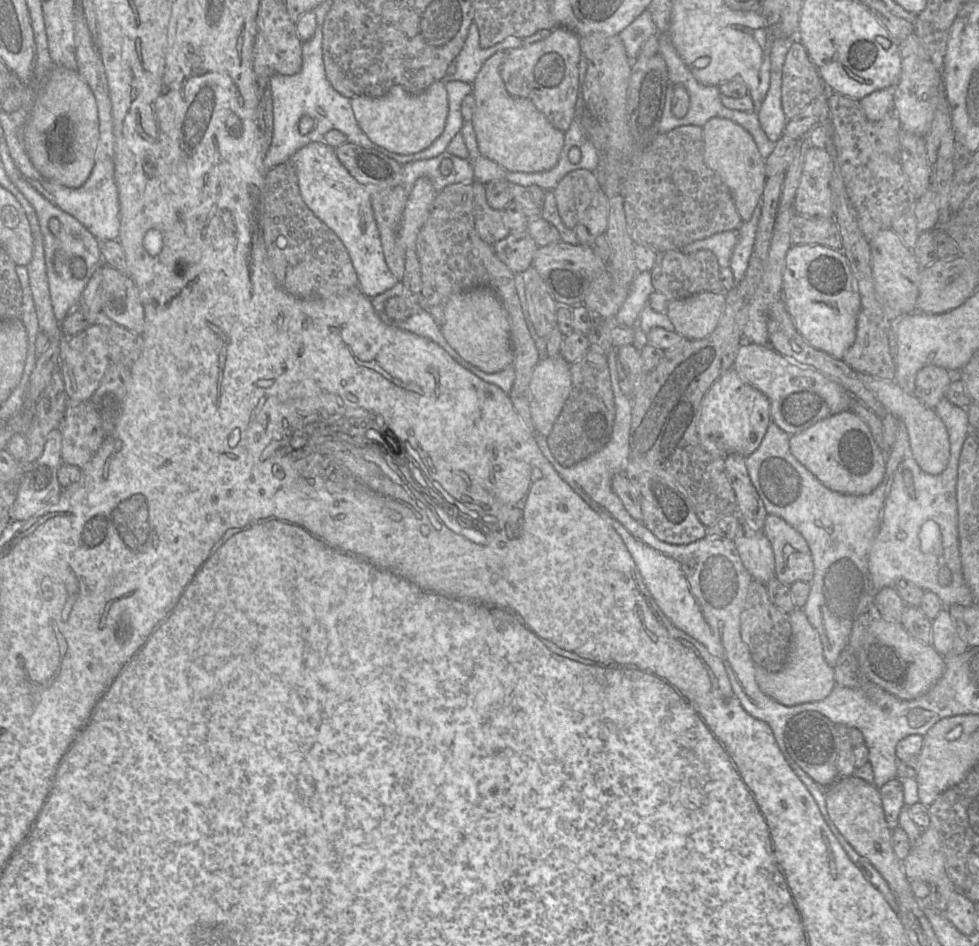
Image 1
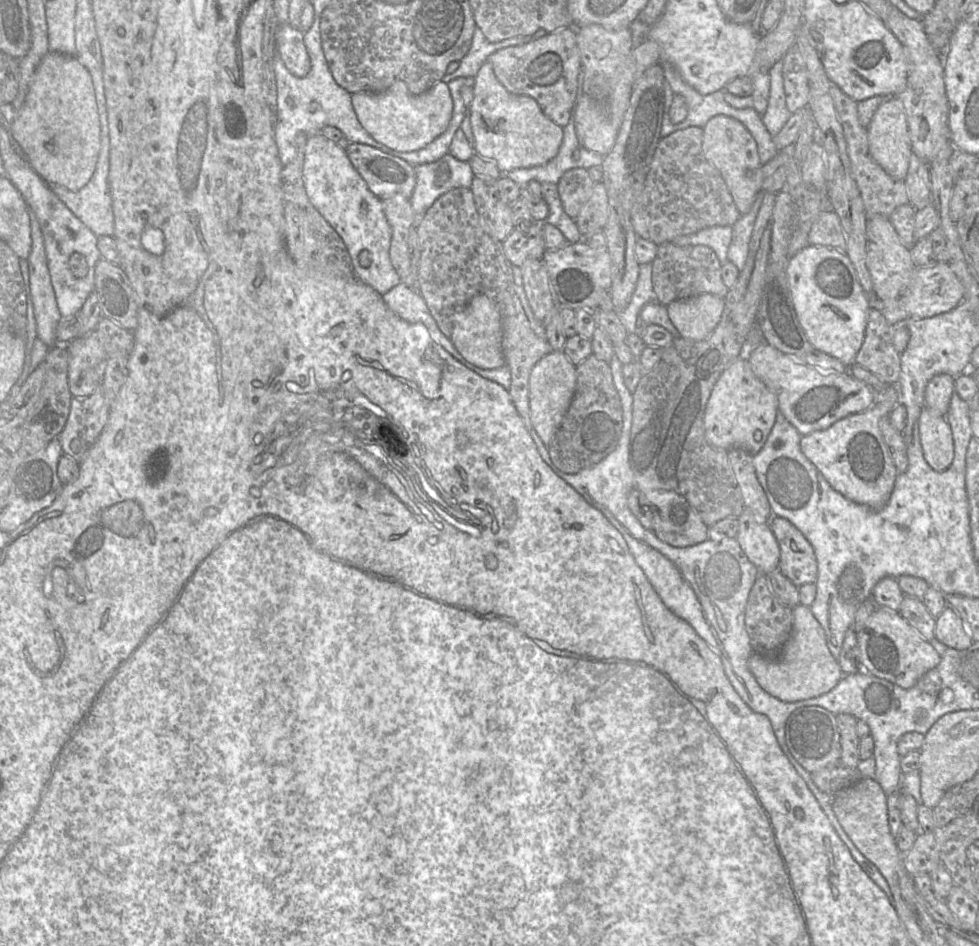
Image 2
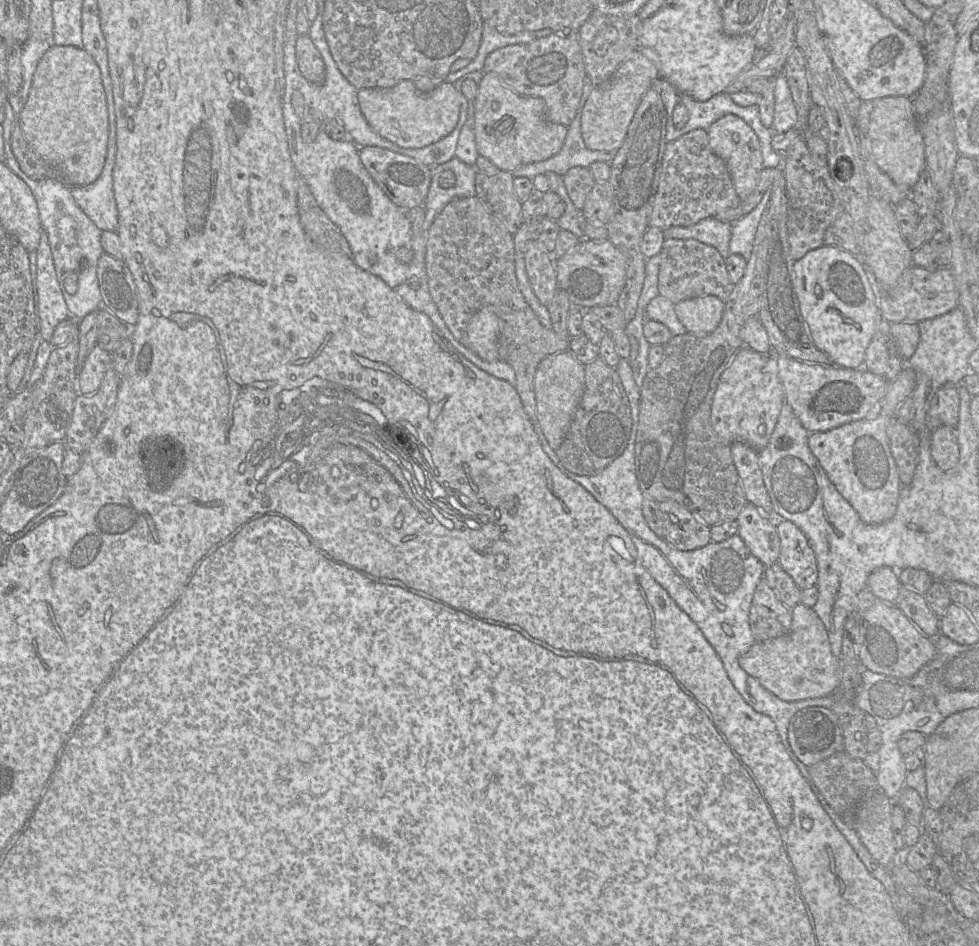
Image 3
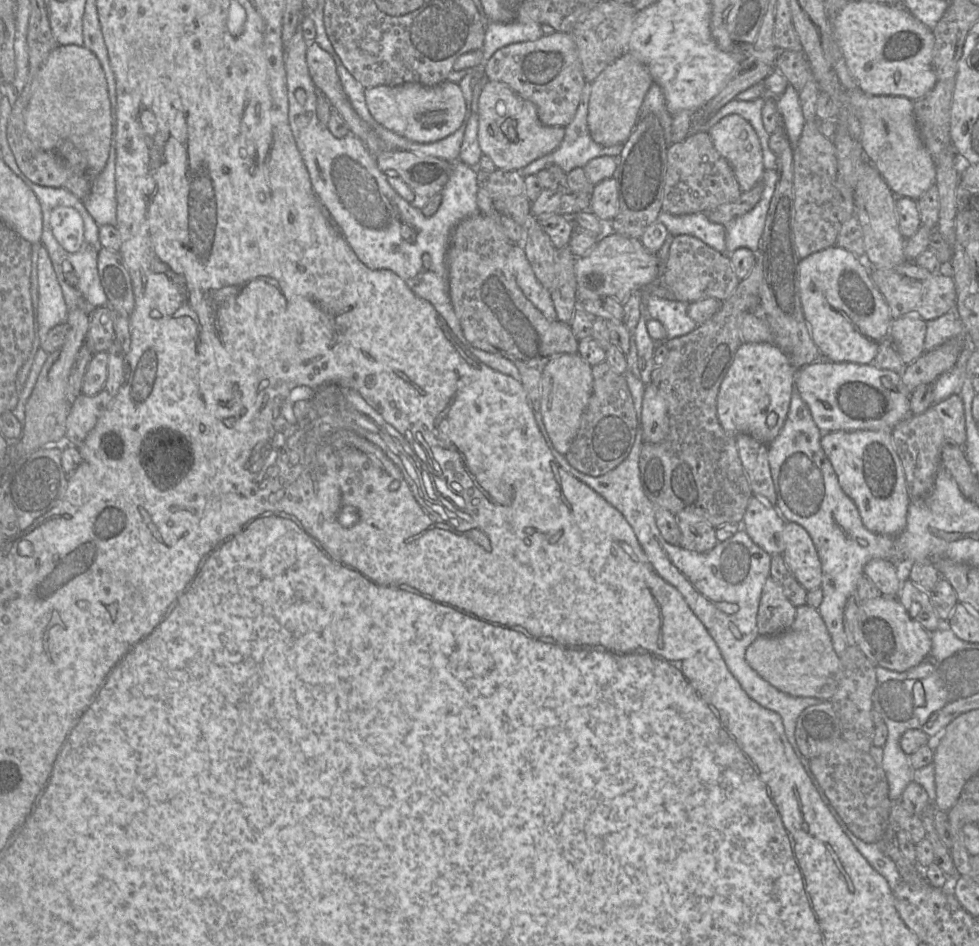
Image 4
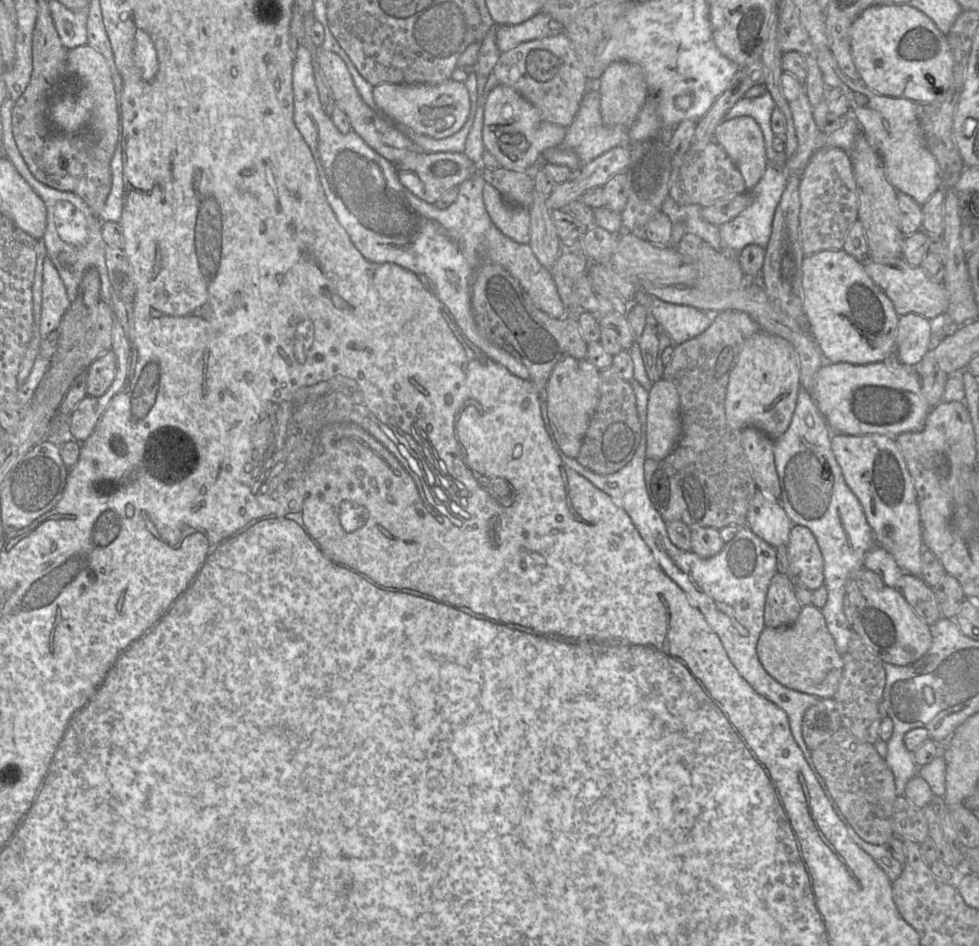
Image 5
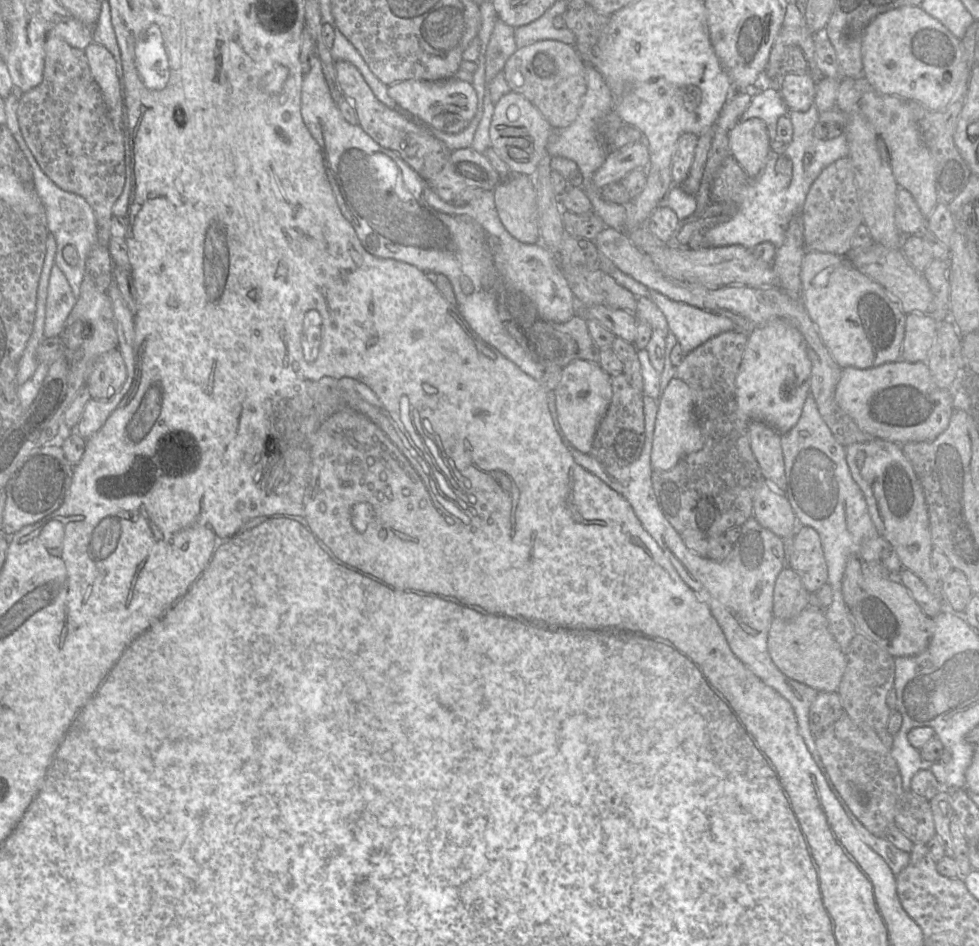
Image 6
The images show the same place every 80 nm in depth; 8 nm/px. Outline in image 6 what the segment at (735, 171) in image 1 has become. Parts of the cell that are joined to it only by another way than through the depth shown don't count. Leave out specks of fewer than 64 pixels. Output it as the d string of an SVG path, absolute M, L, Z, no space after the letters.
M760 118L740 120L729 132L730 155L750 180L761 174L768 160L770 148L767 126Z

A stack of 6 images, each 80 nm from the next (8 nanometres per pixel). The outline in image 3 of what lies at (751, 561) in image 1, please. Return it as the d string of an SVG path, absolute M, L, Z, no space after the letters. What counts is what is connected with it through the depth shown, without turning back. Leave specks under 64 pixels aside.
M746 503L736 521L737 534L764 566L778 562L780 539L776 526L770 522L768 516L755 505Z

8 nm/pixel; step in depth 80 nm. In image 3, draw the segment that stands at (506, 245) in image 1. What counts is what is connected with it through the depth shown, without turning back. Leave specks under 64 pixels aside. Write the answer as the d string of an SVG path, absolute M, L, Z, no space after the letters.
M546 216L525 220L515 234L515 254L524 254L528 243L543 243L547 251L553 252L561 228L556 221Z

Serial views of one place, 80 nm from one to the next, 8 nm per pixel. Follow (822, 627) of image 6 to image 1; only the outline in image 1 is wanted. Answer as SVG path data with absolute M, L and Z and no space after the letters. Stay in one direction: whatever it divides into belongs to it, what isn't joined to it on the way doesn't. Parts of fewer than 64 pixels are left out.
M795 608L790 614L791 640L784 667L770 672L755 665L755 679L760 689L775 701L794 706L816 702L827 697L835 687L834 668L824 659L819 633L809 622L803 609Z

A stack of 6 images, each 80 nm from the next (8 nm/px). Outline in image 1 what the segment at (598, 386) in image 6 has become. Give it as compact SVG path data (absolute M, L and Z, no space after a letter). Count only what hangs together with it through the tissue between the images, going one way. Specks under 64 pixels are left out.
M562 357L542 358L530 379L530 413L535 430L547 437L571 390L570 365Z

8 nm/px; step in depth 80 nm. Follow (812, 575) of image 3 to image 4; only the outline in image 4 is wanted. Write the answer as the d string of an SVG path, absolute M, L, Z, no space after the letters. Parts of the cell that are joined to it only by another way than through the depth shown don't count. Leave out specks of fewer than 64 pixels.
M786 522L783 539L783 559L795 579L806 591L819 588L822 583L821 561L808 532L797 523Z

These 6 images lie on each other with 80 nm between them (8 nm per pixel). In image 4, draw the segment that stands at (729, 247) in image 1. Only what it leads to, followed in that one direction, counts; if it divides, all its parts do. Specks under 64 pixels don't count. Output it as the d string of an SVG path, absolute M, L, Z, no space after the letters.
M661 211L658 221L666 226L669 235L688 234L702 240L720 253L727 254L726 226L712 222L705 212L673 215Z

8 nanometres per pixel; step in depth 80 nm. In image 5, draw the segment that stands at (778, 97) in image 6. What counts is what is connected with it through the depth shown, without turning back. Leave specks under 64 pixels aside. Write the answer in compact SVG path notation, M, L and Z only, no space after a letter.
M765 91L758 97L741 98L724 115L722 121L740 116L750 116L759 124L764 137L767 163L777 158L772 147L775 137L771 128L771 114L776 105L769 92Z

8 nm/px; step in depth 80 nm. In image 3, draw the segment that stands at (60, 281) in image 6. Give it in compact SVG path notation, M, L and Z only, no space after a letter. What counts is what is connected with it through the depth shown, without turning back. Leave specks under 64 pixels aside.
M43 229L35 252L39 333L43 341L50 343L56 326L69 317L69 312L57 280L48 238Z

